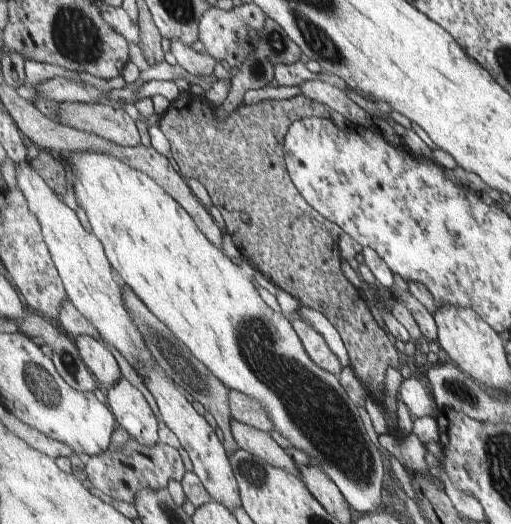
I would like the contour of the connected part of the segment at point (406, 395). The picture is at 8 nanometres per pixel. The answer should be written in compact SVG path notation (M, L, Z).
M416 376L410 379L404 379L399 387L401 398L407 406L409 412L413 417L432 416L436 417L438 422L438 416L441 409L437 406L435 410L432 406L432 396L430 392L424 387L422 380Z

